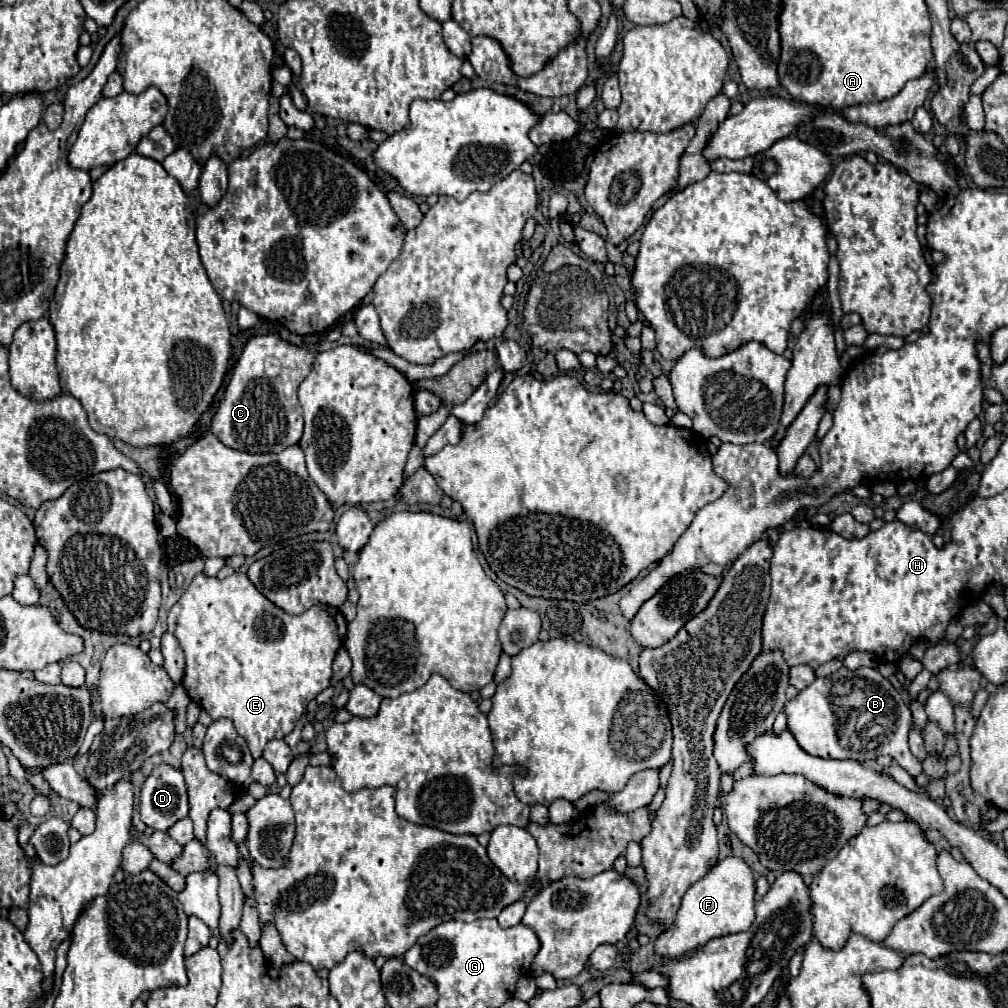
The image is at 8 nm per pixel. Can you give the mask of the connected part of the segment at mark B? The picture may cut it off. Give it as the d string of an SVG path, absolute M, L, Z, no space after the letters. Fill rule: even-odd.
M841 667L837 673L815 679L809 687L799 691L795 699L791 699L785 705L787 715L787 729L793 733L797 743L803 751L815 757L827 757L827 759L853 759L853 761L869 761L877 759L879 755L891 755L911 777L919 777L923 771L923 763L915 759L907 745L907 735L911 731L911 711L905 705L901 693L877 671L869 667L861 667L855 671L849 671Z

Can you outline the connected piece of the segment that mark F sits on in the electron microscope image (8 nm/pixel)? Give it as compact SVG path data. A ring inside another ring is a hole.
M737 857L721 859L711 871L699 879L683 895L673 925L655 941L655 949L663 957L681 957L683 953L705 945L709 939L747 931L755 921L755 879L749 863Z

